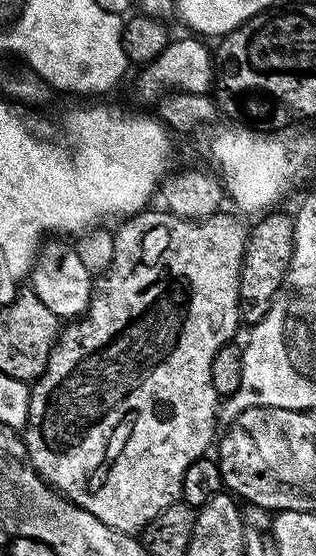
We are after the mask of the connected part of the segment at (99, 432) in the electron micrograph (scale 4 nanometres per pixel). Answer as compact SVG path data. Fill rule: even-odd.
M145 209L130 219L123 220L120 228L115 228L114 257L107 271L103 272L104 279L95 284L92 300L83 316L69 322L61 330L54 349L50 353L50 361L39 379L31 384L28 396L28 426L26 428L26 458L31 463L36 474L67 498L69 503L84 507L86 513L98 517L102 525L110 525L115 531L129 533L139 532L154 517L166 509L166 505L177 502L182 493L182 477L186 477L186 469L212 443L212 434L216 427L212 418L218 415L218 396L211 381L211 365L214 364L215 354L227 343L237 338L236 330L242 327L240 317L240 270L244 260L244 246L248 240L248 231L232 215L217 213L207 217L192 218L174 215L167 209L152 211Z

